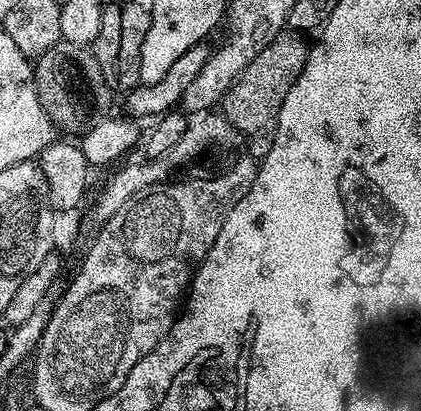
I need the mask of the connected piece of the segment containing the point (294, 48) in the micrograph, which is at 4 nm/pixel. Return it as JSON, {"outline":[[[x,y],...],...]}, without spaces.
{"outline":[[[289,28],[277,34],[271,42],[267,42],[260,56],[256,56],[256,60],[252,60],[252,64],[248,64],[248,68],[240,72],[240,76],[220,103],[221,113],[232,120],[245,142],[247,138],[246,146],[255,154],[255,159],[261,160],[269,152],[274,129],[278,127],[284,96],[288,96],[292,84],[296,84],[310,55],[310,46],[302,38],[305,37],[301,33]]]}

